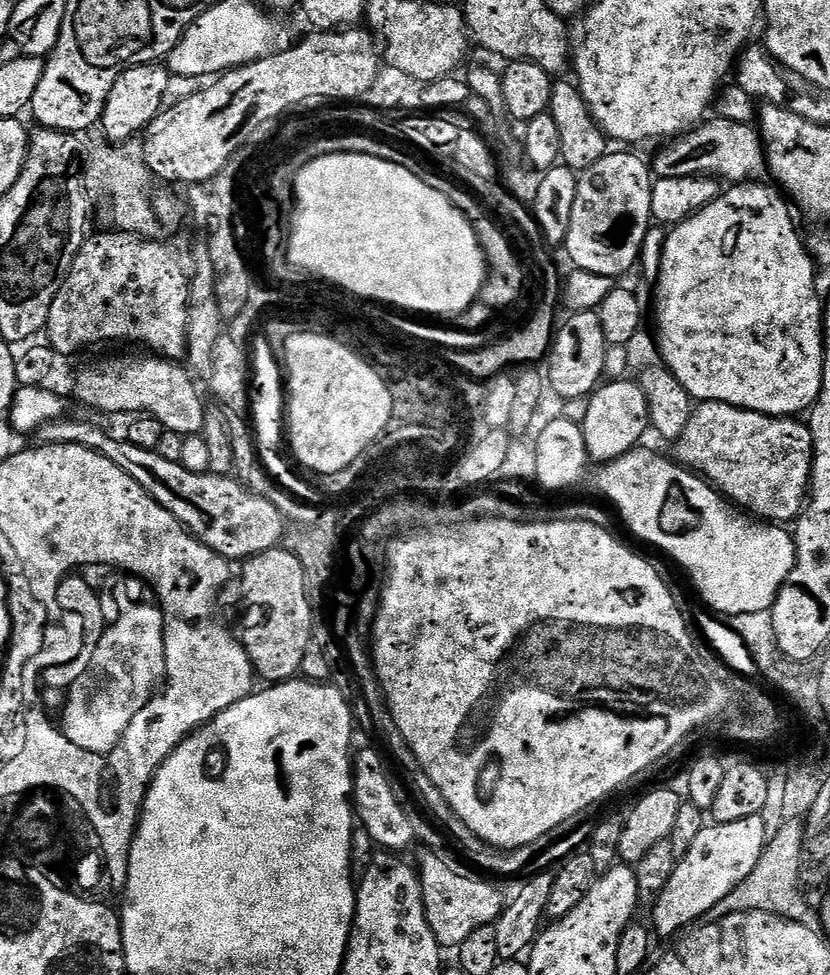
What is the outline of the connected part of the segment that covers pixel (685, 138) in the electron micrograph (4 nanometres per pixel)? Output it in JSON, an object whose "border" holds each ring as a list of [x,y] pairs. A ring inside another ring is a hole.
{"border":[[[717,115],[713,118],[705,119],[696,125],[695,128],[688,129],[687,132],[675,137],[671,142],[665,143],[660,153],[654,160],[654,172],[657,177],[662,176],[698,176],[701,174],[711,174],[724,182],[748,182],[760,171],[766,168],[766,149],[764,141],[760,139],[759,131],[752,124],[743,124],[727,120],[725,116]]]}

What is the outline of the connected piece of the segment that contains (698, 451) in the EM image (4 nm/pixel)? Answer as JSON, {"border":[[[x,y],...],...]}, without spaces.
{"border":[[[704,402],[693,411],[686,430],[675,441],[675,459],[711,482],[729,501],[768,522],[792,522],[804,511],[812,478],[812,435],[807,423],[786,416],[768,416],[734,404]]]}

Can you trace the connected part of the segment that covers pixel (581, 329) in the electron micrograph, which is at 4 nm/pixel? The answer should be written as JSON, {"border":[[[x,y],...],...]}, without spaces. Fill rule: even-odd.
{"border":[[[596,310],[575,311],[570,318],[559,327],[552,345],[550,372],[546,374],[548,384],[565,400],[572,400],[591,395],[599,387],[600,378],[606,371],[606,354],[609,343],[605,338],[605,330]]]}

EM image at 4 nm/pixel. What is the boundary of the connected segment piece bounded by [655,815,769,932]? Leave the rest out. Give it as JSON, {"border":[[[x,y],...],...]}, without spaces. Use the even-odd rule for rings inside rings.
{"border":[[[761,815],[725,824],[712,822],[705,826],[687,852],[677,859],[670,882],[655,901],[657,926],[664,932],[676,932],[707,917],[712,908],[754,870],[768,841]]]}

